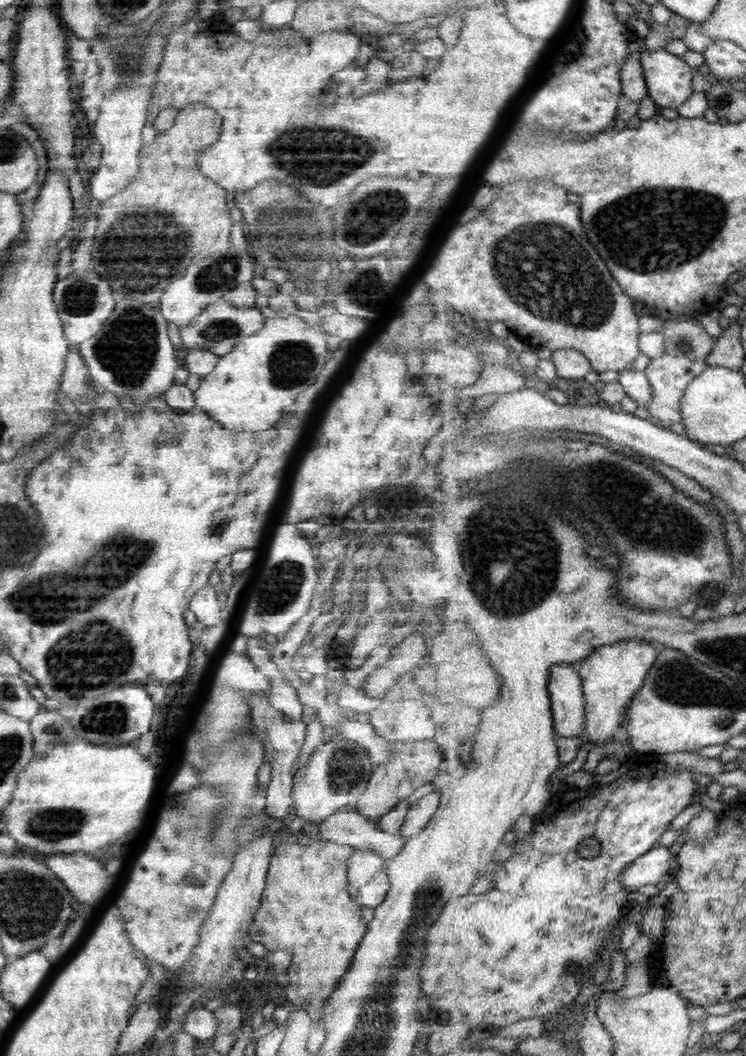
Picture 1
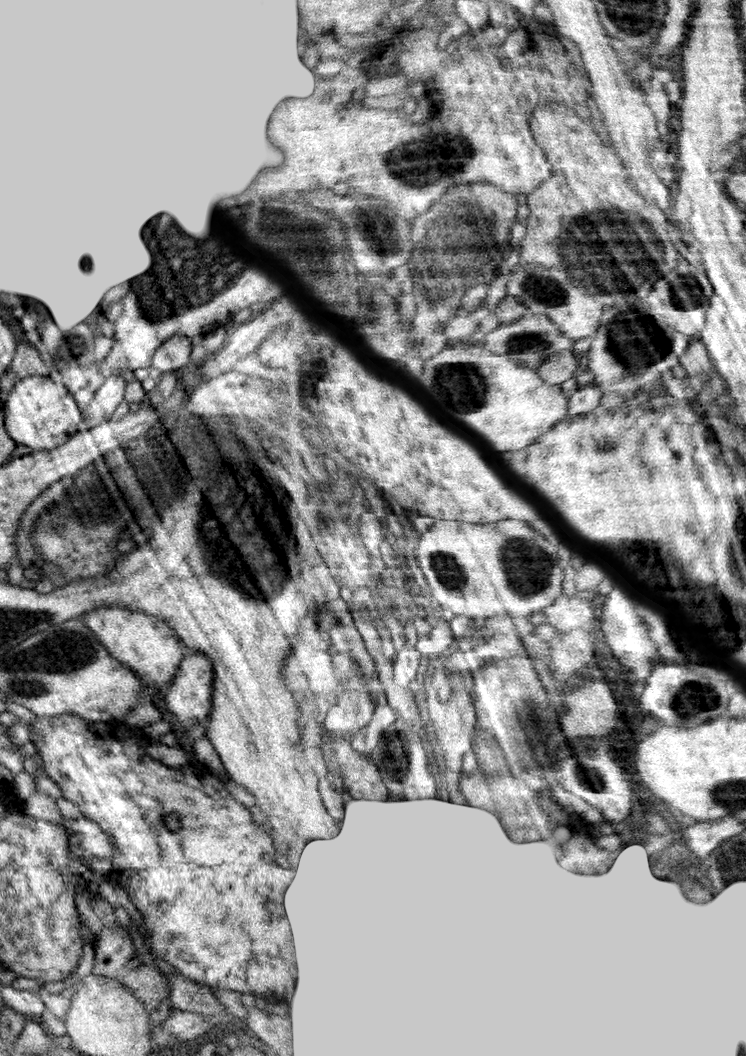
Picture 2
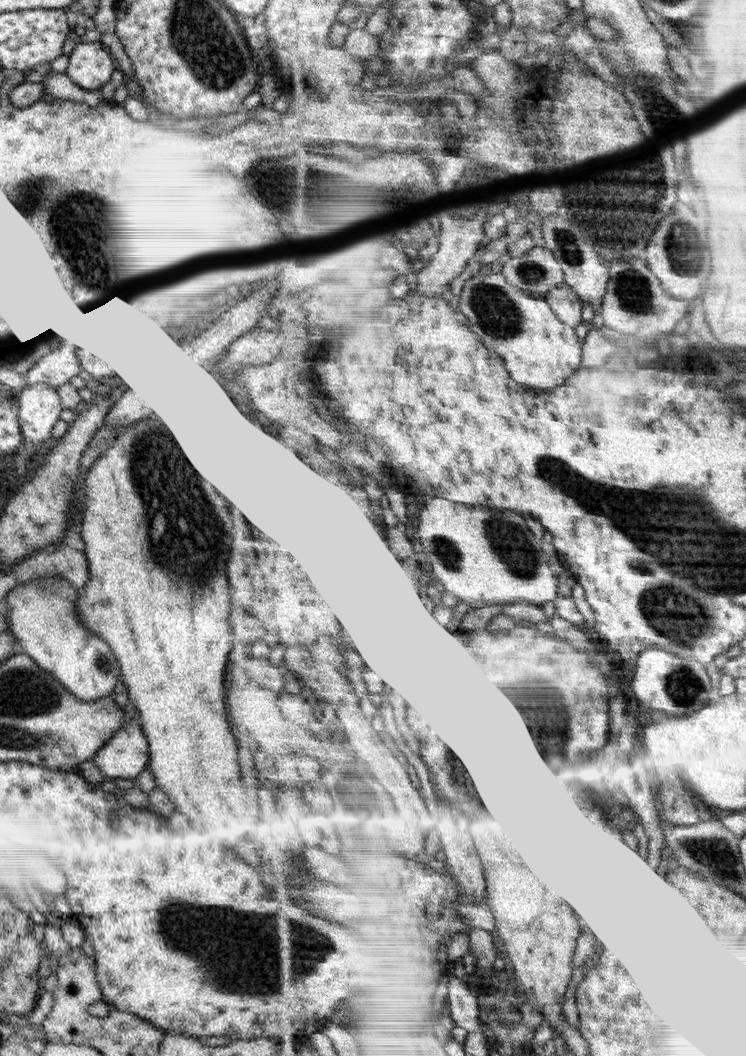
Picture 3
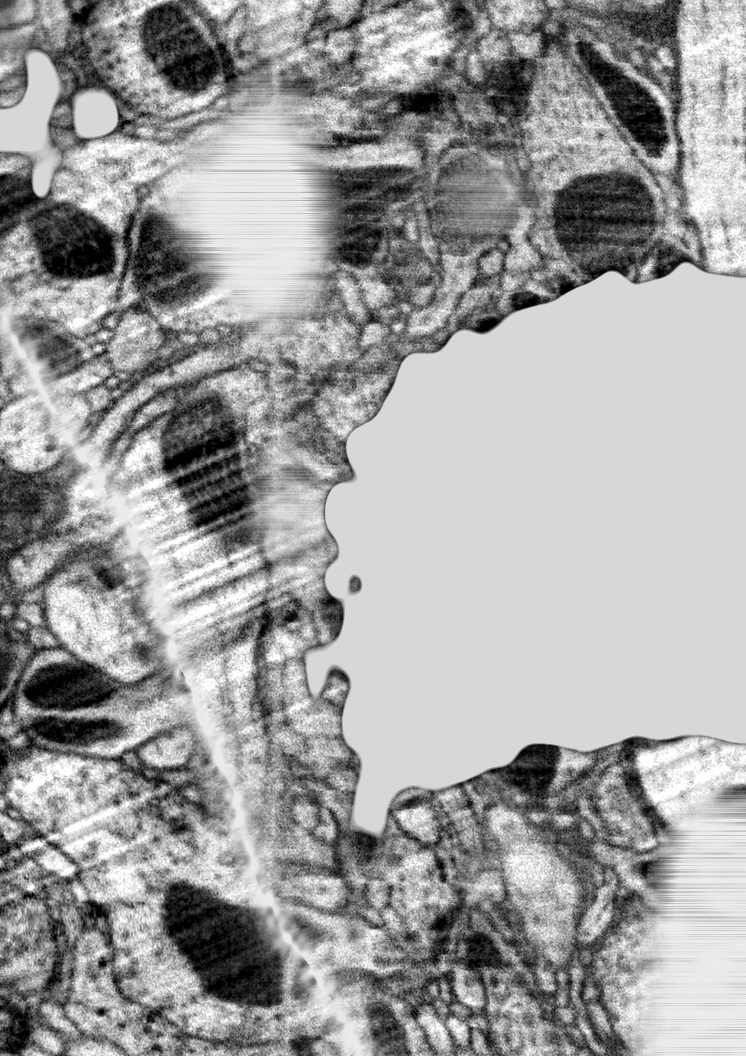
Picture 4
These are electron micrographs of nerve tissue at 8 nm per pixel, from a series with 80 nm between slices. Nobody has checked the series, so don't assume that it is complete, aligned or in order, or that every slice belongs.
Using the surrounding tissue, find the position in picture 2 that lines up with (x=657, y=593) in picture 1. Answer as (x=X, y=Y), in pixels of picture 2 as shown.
(x=92, y=573)

